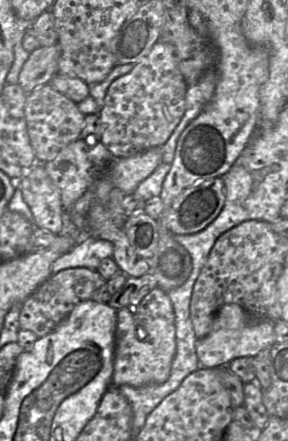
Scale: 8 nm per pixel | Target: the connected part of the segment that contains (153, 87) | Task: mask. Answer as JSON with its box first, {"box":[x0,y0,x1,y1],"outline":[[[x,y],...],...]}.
{"box":[98,40,187,158],"outline":[[[158,40],[150,53],[135,64],[129,73],[116,78],[108,87],[104,104],[98,112],[102,124],[100,142],[114,158],[126,158],[152,147],[161,147],[184,115],[187,86],[179,68],[174,46]]]}

